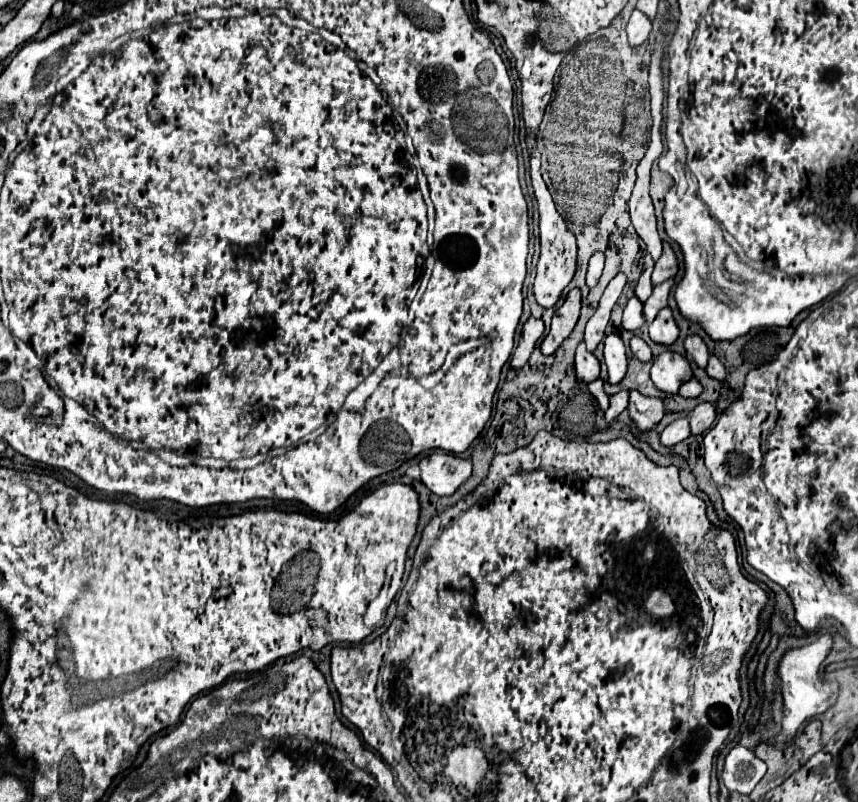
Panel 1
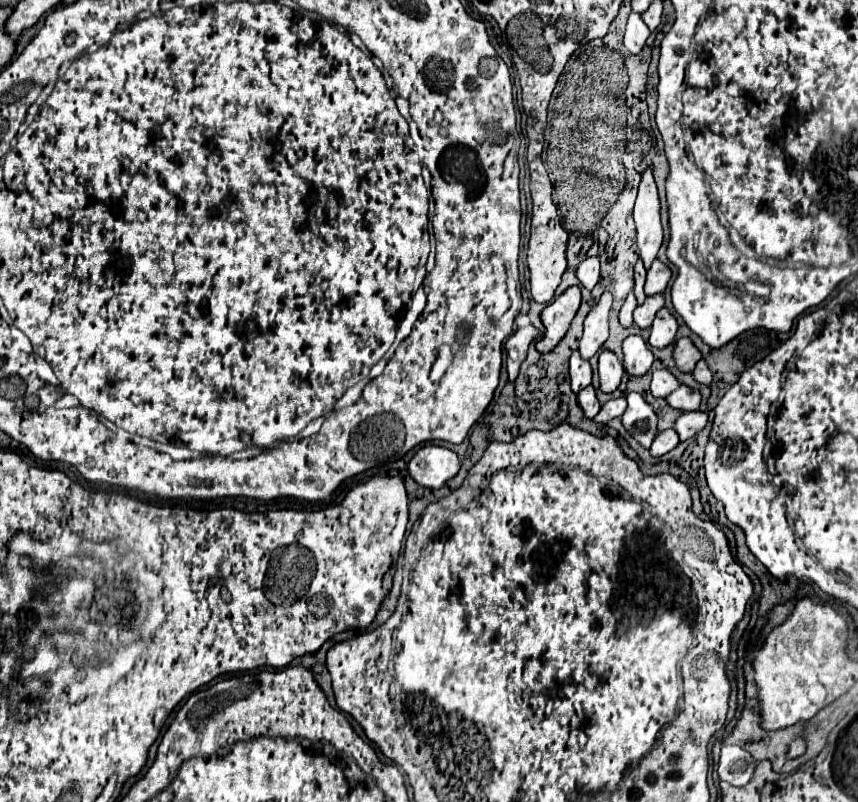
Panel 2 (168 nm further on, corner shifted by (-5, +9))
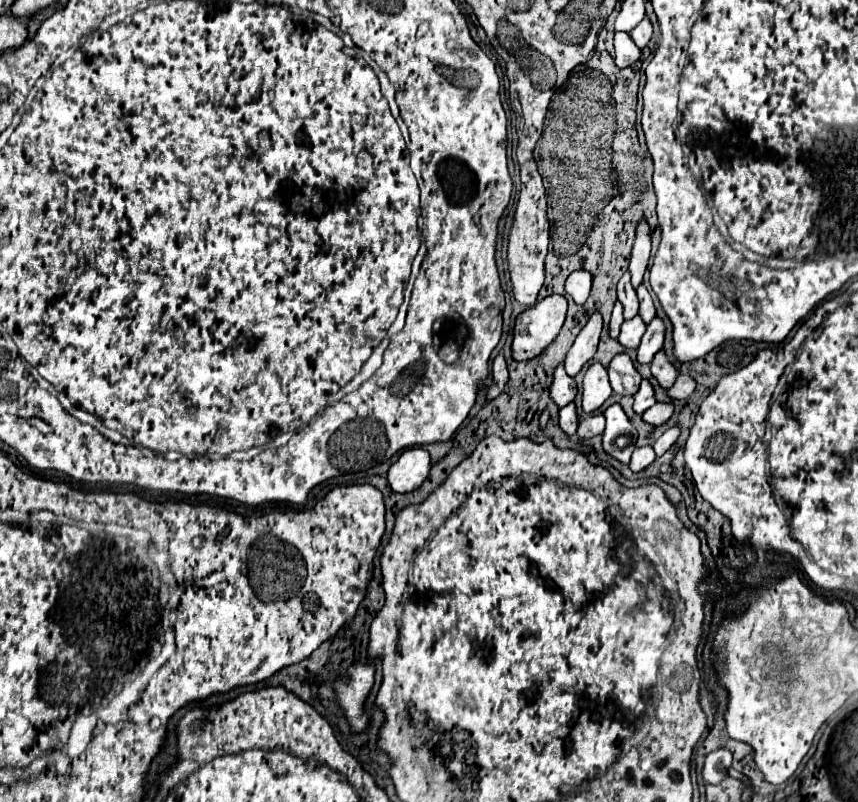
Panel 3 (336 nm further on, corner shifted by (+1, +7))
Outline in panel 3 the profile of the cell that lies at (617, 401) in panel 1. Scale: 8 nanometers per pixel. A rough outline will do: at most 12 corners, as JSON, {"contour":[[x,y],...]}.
{"contour":[[604,415],[580,419],[576,437],[592,439],[604,431]]}

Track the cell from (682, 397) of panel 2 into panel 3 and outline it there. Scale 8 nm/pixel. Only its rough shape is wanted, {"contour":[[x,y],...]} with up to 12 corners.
{"contour":[[656,403],[642,421],[658,427],[672,417],[672,403]]}

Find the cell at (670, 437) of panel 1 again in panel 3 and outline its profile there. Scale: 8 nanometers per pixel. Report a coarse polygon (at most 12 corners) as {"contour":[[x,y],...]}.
{"contour":[[638,447],[628,467],[634,473],[646,469],[656,455],[650,447]]}

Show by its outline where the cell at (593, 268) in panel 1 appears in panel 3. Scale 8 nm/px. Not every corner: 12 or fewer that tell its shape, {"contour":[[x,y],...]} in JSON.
{"contour":[[574,271],[564,289],[576,305],[584,305],[590,293],[592,275]]}

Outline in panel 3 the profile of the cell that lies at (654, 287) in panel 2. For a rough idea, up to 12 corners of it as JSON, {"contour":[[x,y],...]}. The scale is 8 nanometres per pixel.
{"contour":[[644,285],[638,287],[638,315],[648,323],[654,319],[652,297]]}

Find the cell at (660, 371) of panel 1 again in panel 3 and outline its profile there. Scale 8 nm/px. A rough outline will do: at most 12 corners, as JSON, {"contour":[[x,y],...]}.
{"contour":[[650,381],[634,395],[634,413],[642,415],[656,403]]}

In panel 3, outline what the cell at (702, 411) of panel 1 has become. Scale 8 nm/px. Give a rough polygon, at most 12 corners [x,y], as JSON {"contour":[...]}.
{"contour":[[670,427],[654,441],[656,457],[674,445],[680,435],[678,427]]}

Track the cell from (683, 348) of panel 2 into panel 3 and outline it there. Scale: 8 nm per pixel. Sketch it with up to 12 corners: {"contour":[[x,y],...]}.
{"contour":[[658,351],[650,363],[652,377],[670,389],[678,377],[674,365]]}

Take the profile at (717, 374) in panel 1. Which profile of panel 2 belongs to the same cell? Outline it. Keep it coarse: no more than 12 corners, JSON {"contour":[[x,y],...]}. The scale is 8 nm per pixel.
{"contour":[[704,359],[692,371],[696,381],[712,383],[712,371]]}

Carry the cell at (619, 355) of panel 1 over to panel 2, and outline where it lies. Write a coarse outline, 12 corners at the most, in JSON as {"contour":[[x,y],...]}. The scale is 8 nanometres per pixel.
{"contour":[[600,351],[598,375],[604,393],[614,391],[624,375],[612,351]]}

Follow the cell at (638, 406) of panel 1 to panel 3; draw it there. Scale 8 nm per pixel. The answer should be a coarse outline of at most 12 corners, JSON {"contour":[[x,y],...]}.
{"contour":[[620,405],[604,411],[602,449],[628,463],[636,429]]}

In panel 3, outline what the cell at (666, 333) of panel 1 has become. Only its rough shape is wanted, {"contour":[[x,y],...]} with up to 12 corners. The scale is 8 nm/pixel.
{"contour":[[656,317],[640,341],[636,361],[650,363],[662,349],[664,323]]}

